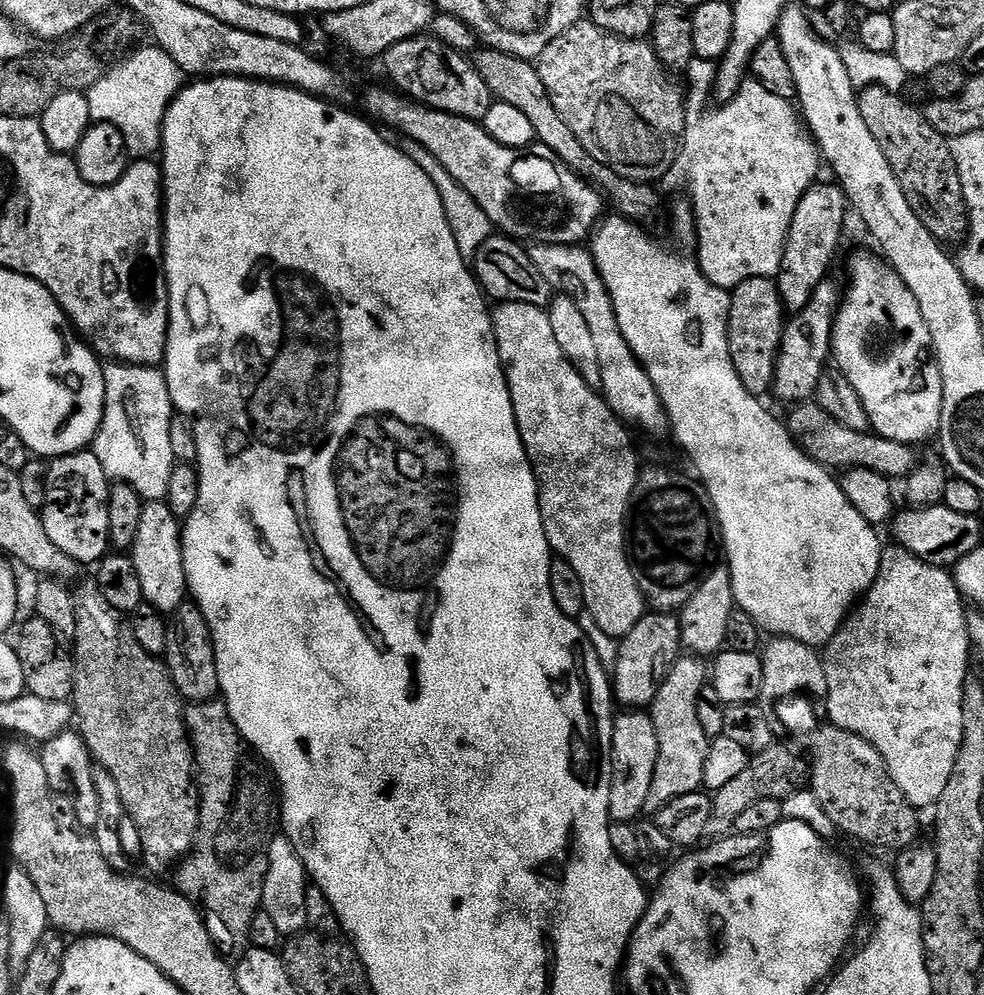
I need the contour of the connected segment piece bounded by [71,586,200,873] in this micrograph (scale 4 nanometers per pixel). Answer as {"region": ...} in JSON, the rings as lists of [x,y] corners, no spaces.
{"region":[[[95,586],[88,588],[75,589],[74,599],[76,601],[76,635],[75,643],[80,643],[80,652],[84,656],[105,656],[104,665],[97,670],[96,676],[88,677],[81,675],[78,680],[79,686],[72,692],[71,703],[74,705],[74,716],[80,725],[78,731],[81,738],[86,742],[88,752],[92,756],[93,761],[103,771],[110,774],[110,778],[114,778],[114,786],[118,790],[118,794],[122,794],[122,806],[125,813],[132,819],[134,826],[138,826],[138,834],[142,837],[142,850],[144,851],[142,863],[152,872],[168,872],[171,873],[177,867],[179,861],[191,853],[196,842],[196,830],[200,825],[200,809],[198,807],[198,796],[194,791],[194,753],[192,751],[192,741],[188,738],[188,727],[184,725],[184,709],[182,697],[179,690],[174,686],[172,675],[168,672],[168,665],[163,659],[152,656],[146,650],[142,650],[142,646],[138,646],[135,642],[128,642],[124,648],[124,636],[126,640],[126,624],[112,607],[106,602],[106,598],[102,598],[102,594]]]}

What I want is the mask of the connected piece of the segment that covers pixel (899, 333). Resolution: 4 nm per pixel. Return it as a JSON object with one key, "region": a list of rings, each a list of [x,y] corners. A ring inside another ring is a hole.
{"region":[[[860,252],[848,264],[849,288],[846,288],[846,295],[841,299],[840,309],[836,312],[831,359],[848,379],[850,386],[858,390],[858,398],[862,398],[862,406],[866,406],[868,423],[875,435],[894,442],[920,446],[923,440],[931,436],[933,439],[940,431],[942,374],[936,365],[926,318],[922,318],[918,310],[914,294],[910,294],[906,282],[902,282],[891,264],[879,255],[876,256]]]}

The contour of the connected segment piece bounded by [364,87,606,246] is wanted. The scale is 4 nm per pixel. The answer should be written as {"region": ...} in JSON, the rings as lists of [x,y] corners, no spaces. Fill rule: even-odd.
{"region":[[[388,88],[365,90],[364,108],[368,111],[367,119],[377,125],[385,124],[388,128],[397,128],[402,134],[401,137],[413,140],[415,144],[421,144],[423,148],[430,150],[430,154],[434,154],[434,158],[438,158],[438,162],[446,166],[450,178],[462,185],[466,194],[470,194],[470,198],[474,198],[474,202],[478,202],[478,206],[486,210],[486,218],[490,218],[493,229],[517,242],[528,240],[527,242],[532,244],[580,246],[593,235],[594,229],[605,215],[606,201],[588,181],[572,172],[570,166],[562,163],[558,154],[554,154],[554,150],[539,142],[533,142],[527,148],[502,146],[494,142],[494,138],[490,138],[483,123],[449,112],[439,112],[437,108],[428,108],[411,98],[405,98],[399,91]]]}

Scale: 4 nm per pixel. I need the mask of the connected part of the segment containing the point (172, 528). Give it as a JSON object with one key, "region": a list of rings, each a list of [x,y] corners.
{"region":[[[148,502],[142,510],[142,520],[138,522],[138,536],[134,538],[130,549],[130,555],[134,562],[134,570],[138,570],[138,582],[142,582],[142,594],[144,603],[156,608],[161,614],[170,614],[178,610],[178,606],[186,603],[189,595],[188,579],[186,578],[186,566],[182,554],[182,524],[176,515],[170,510],[167,502]]]}

